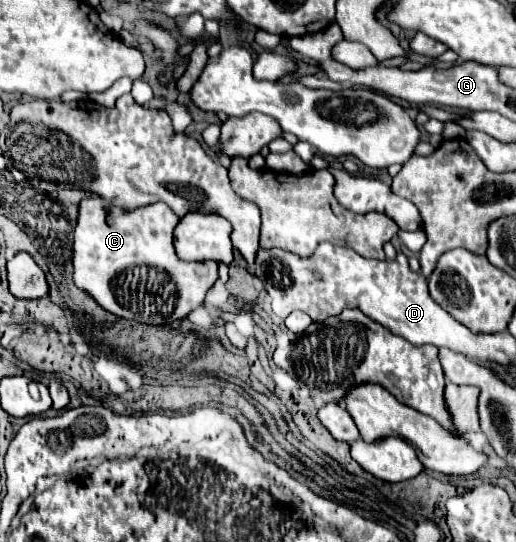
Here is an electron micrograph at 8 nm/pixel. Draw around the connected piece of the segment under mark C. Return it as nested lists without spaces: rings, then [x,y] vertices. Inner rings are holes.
[[[83,199],[79,207],[79,219],[73,237],[73,281],[79,289],[87,291],[103,309],[109,313],[135,319],[147,325],[167,325],[177,319],[187,317],[197,309],[209,287],[217,281],[217,263],[215,261],[181,261],[173,247],[173,227],[177,225],[177,215],[165,203],[151,203],[139,207],[131,213],[117,215],[113,221],[107,221],[107,207],[101,199]]]

